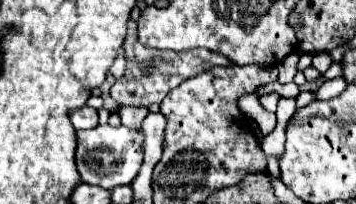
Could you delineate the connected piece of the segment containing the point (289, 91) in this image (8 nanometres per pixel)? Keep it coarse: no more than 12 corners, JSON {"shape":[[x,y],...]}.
{"shape":[[271,83],[261,87],[263,93],[277,91],[283,97],[297,97],[299,87],[295,83]]}

